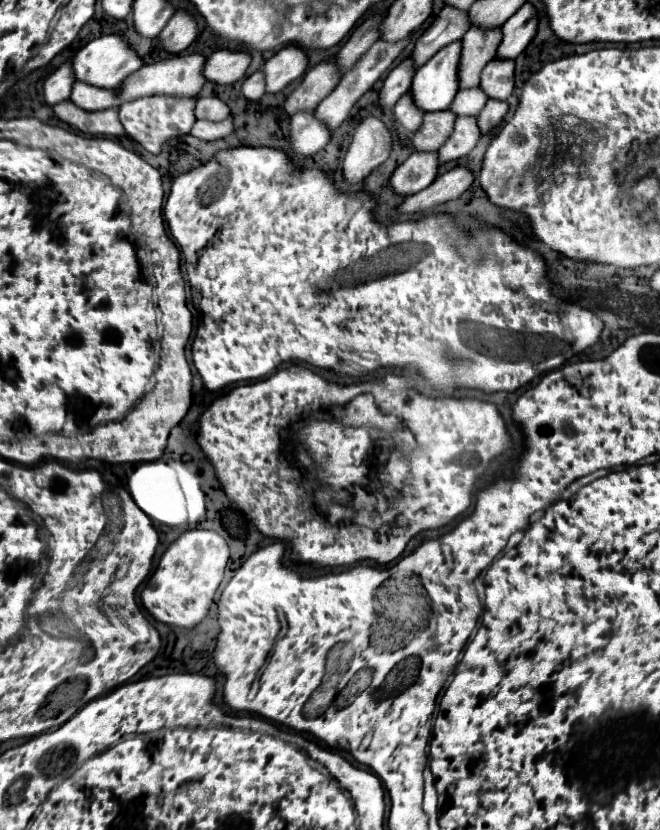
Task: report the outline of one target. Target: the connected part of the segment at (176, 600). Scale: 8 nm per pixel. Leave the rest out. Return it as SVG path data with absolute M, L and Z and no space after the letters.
M210 530L182 532L164 550L154 574L146 580L140 592L142 606L156 622L162 622L174 628L198 626L206 618L214 602L214 594L224 578L228 560L230 560L230 548L220 534Z

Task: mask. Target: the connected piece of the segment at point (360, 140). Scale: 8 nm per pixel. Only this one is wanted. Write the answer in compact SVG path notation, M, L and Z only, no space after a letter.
M366 116L352 136L352 144L344 158L344 178L350 184L362 182L378 164L382 164L392 150L392 136L382 120Z

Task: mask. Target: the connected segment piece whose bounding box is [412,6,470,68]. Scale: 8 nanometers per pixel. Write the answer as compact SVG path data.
M444 6L442 12L436 16L436 20L416 40L416 46L412 52L416 68L426 64L446 44L460 40L468 30L470 28L468 28L468 20L464 20L464 12L456 12L456 8Z

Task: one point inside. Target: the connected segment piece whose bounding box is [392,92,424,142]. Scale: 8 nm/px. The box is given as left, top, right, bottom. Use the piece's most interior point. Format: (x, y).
(407, 117)

